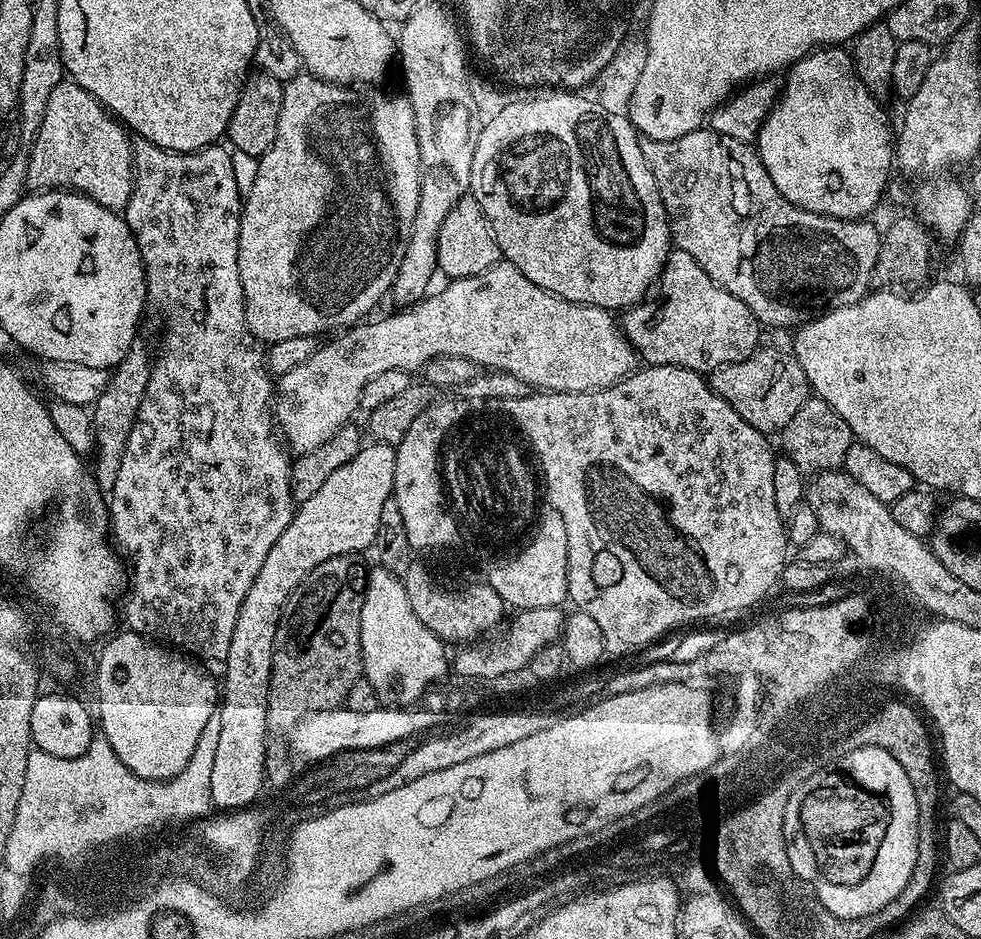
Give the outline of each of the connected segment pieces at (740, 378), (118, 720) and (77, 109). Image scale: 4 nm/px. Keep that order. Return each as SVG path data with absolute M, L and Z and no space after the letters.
M757 347L742 362L715 368L710 373L710 383L722 399L738 410L743 420L750 422L750 426L765 434L780 434L790 418L794 418L794 414L798 414L798 410L802 410L804 403L809 400L810 389L806 374L791 351L764 347Z
M120 630L120 633L118 632L119 631L111 638L103 641L103 644L105 643L104 649L101 650L100 657L96 660L96 708L94 704L94 712L98 717L99 731L106 738L106 742L110 742L114 754L122 762L122 766L126 766L130 769L135 776L140 776L143 780L159 780L161 782L173 780L177 774L184 769L186 762L190 760L190 754L194 754L194 746L198 746L198 738L202 738L202 730L206 730L206 722L217 715L217 677L215 680L215 678L204 669L207 667L205 667L203 663L197 662L195 659L189 658L187 655L181 654L171 647L161 646L156 642L149 642L145 637L140 636L136 632L127 630Z
M65 78L50 93L40 129L31 144L27 187L32 190L71 190L89 196L112 212L123 213L132 193L132 146L129 133L82 86Z

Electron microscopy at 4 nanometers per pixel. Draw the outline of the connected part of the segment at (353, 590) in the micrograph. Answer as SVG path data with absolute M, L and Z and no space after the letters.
M351 555L322 562L322 566L315 568L294 589L280 609L268 691L269 733L287 733L310 712L330 711L341 707L347 701L352 687L362 679L364 659L360 656L360 619L369 569L363 568L356 560L359 559Z

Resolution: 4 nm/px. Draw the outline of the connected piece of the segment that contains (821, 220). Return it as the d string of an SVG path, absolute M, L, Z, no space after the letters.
M701 126L690 134L682 134L682 138L674 138L673 140L641 139L640 149L642 150L642 158L646 158L646 166L650 166L650 174L654 174L658 194L668 212L668 218L671 221L672 244L679 251L690 254L690 258L694 258L694 262L698 262L698 266L702 266L702 270L706 270L706 274L710 274L710 278L718 286L722 286L722 290L734 294L734 298L743 302L755 314L761 325L768 327L769 324L772 328L793 327L792 329L795 329L797 326L807 324L809 320L831 309L845 308L851 304L857 304L858 301L869 295L878 266L881 229L879 227L876 229L874 225L868 224L872 222L864 218L836 220L832 216L814 214L794 206L786 198L782 198L778 186L774 186L774 182L770 182L770 174L766 170L766 166L762 166L760 153L751 143L743 144L738 142L738 138L729 138L726 134L718 134L710 126Z

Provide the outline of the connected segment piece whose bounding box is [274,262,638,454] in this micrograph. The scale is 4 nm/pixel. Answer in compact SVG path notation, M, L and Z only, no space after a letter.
M501 262L490 266L490 270L482 270L482 274L449 279L447 283L441 292L433 291L427 298L385 320L369 319L351 325L332 338L337 340L329 344L321 343L315 354L302 362L302 366L294 366L290 374L279 377L277 384L280 385L274 388L274 424L283 443L293 453L318 450L326 438L332 437L343 424L349 423L353 419L352 415L357 415L362 386L366 386L370 378L383 374L385 370L411 373L412 368L423 369L430 358L470 358L470 362L481 369L508 372L533 389L550 392L602 390L637 371L636 350L624 337L617 317L615 320L612 317L615 315L609 309L570 302L553 292L542 290L542 286L534 286L534 282L530 282L522 270L510 263Z

